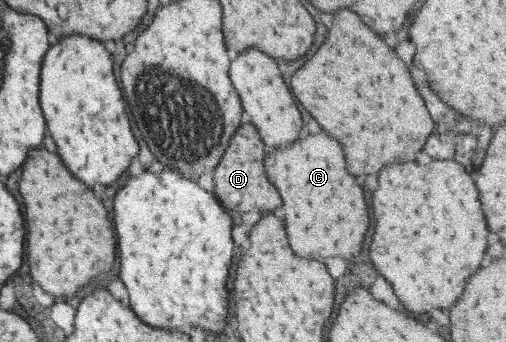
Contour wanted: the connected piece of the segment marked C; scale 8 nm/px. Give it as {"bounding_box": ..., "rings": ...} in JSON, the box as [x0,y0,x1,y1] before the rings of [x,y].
{"bounding_box":[265,133,369,259],"rings":[[[319,133],[307,135],[287,149],[271,149],[265,171],[283,199],[287,237],[295,255],[351,259],[361,251],[369,229],[369,207],[363,189],[347,173],[343,149],[335,139]]]}

